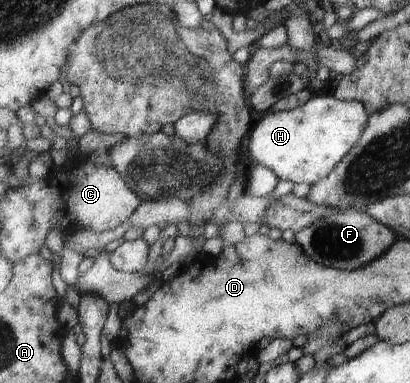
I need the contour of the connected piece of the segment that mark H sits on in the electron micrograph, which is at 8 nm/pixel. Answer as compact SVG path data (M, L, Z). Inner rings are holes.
M335 94L313 95L304 106L291 111L272 110L264 118L258 120L250 132L249 157L254 164L266 166L272 170L281 180L314 185L318 180L330 176L330 172L338 166L338 162L344 158L350 148L354 147L354 144L357 144L362 130L366 127L366 120L369 120L369 115L364 105L357 100L338 100Z

